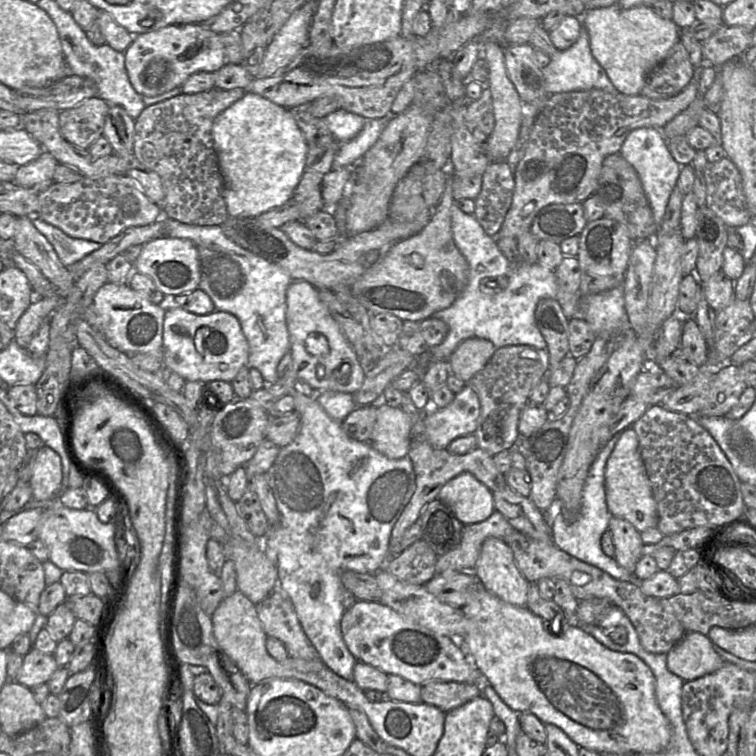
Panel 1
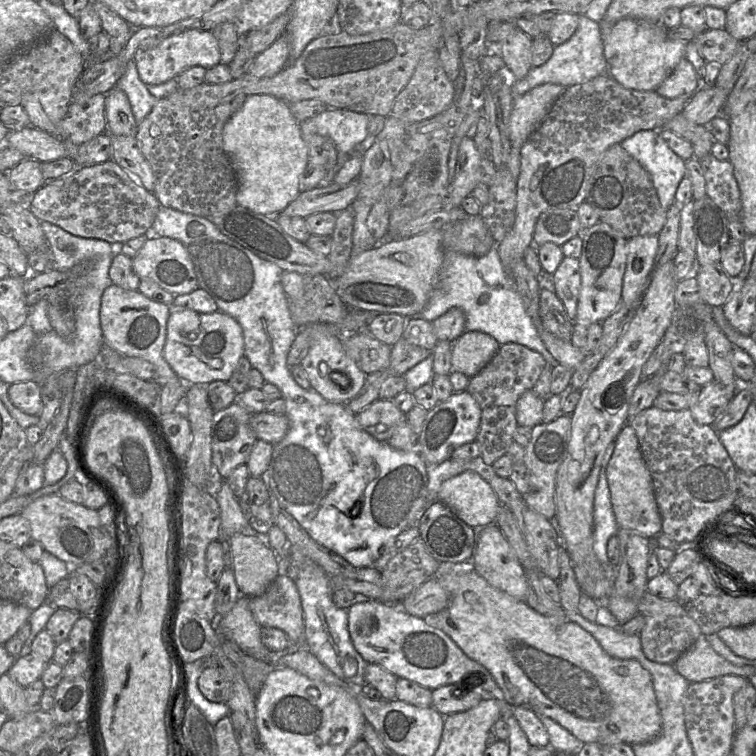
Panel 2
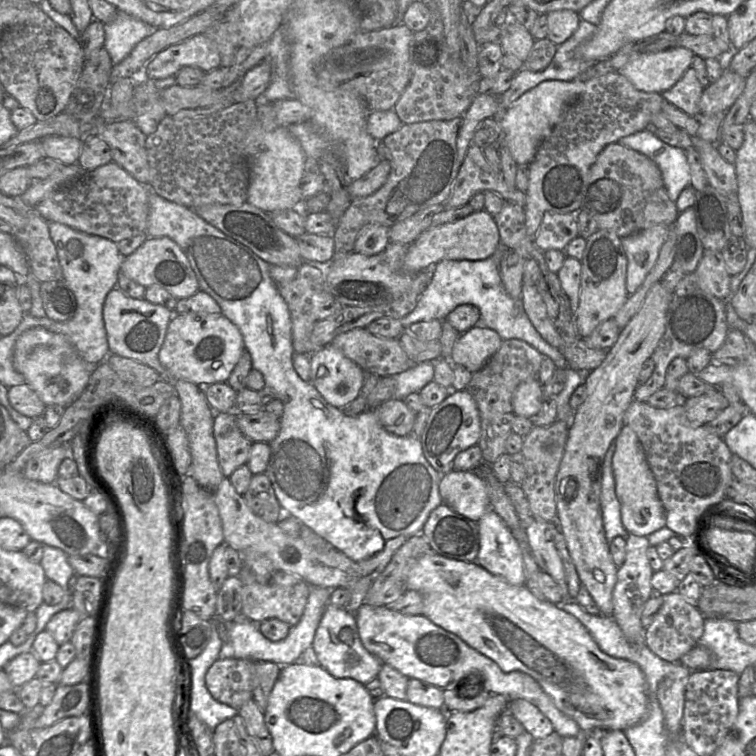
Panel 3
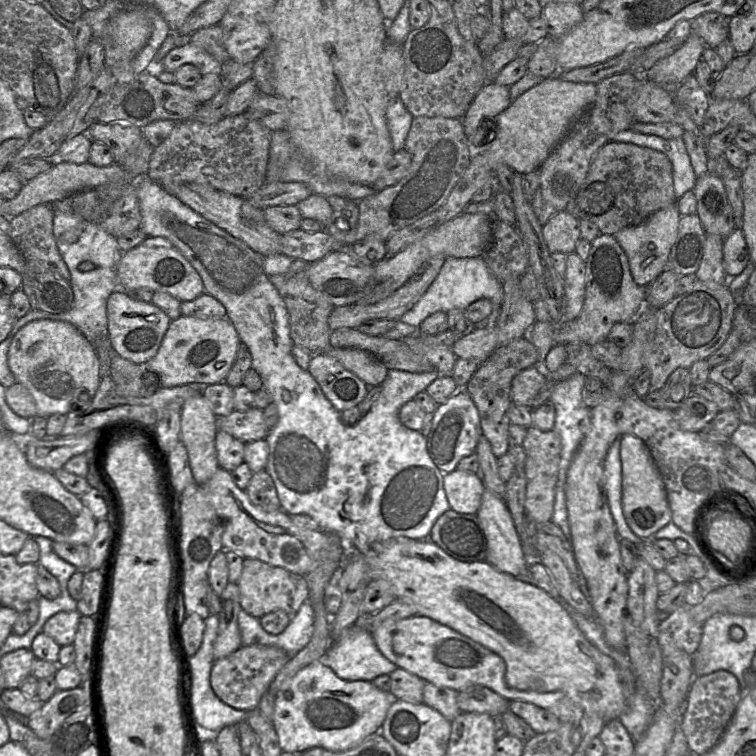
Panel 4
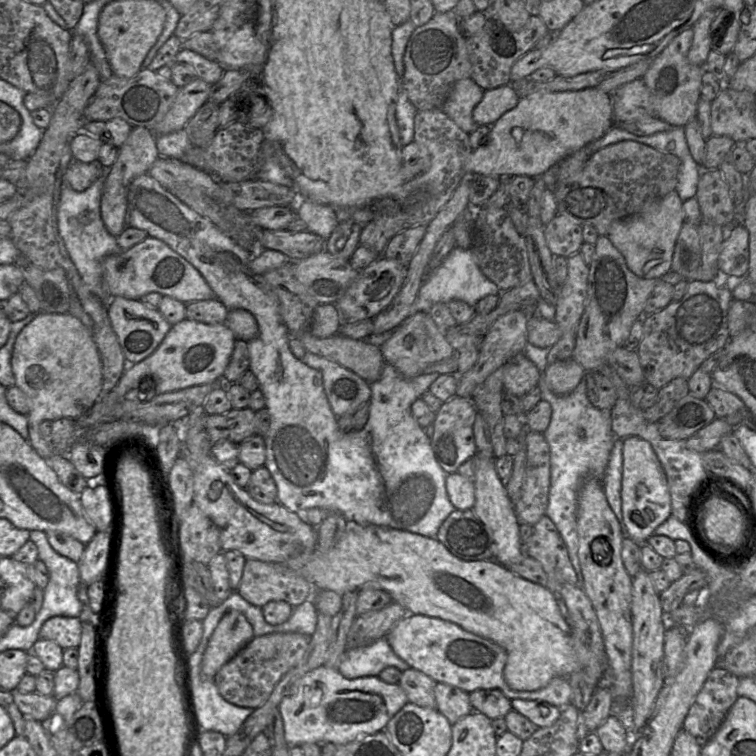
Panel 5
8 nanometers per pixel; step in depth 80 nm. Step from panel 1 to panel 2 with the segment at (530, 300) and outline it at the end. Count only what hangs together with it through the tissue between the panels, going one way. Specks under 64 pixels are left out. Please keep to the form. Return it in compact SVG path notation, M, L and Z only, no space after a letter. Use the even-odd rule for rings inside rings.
M497 245L482 257L445 251L437 285L424 309L414 317L432 322L452 308L463 310L466 317L464 332L485 332L500 345L521 344L540 353L551 367L558 364L528 315L516 282L502 265Z

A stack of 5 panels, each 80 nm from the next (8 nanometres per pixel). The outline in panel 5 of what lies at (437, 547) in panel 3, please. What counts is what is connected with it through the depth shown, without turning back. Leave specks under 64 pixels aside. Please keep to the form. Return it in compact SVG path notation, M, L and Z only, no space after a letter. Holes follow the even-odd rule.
M455 509L441 524L436 539L462 560L494 560L493 536L472 509Z

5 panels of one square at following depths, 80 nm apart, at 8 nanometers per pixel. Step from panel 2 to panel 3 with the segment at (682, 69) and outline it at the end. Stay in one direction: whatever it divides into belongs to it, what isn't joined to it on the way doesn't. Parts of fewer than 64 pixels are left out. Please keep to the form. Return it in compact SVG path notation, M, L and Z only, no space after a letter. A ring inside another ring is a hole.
M691 66L673 87L662 92L661 95L689 116L698 117L701 114L699 103L703 89Z

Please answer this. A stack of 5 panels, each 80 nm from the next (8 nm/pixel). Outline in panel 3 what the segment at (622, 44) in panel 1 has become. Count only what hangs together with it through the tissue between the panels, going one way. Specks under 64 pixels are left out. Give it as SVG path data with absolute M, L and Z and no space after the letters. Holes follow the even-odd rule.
M671 47L659 52L643 53L629 60L617 72L624 75L638 90L661 94L673 87L692 66L694 55L685 47Z

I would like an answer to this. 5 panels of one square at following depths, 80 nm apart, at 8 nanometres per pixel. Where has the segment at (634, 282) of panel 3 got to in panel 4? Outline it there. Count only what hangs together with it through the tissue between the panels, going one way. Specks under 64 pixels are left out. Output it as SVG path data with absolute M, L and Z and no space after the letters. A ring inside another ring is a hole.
M671 204L653 213L645 222L623 228L613 235L627 256L631 275L637 285L648 286L669 267L669 256L681 217L677 205Z

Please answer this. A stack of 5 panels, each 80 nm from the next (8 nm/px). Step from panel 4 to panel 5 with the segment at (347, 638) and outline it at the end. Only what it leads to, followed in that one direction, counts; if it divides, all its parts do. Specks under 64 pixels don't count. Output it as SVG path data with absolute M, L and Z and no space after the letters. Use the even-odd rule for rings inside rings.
M386 638L368 646L347 649L337 670L348 680L360 677L378 676L385 668L396 667L403 672L411 668L392 650Z

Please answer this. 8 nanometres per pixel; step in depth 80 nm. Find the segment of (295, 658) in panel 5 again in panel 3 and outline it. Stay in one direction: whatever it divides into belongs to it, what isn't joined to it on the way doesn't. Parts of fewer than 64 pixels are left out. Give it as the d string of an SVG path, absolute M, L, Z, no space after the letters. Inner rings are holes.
M221 657L208 669L205 683L212 697L239 709L253 698L255 662L249 659Z

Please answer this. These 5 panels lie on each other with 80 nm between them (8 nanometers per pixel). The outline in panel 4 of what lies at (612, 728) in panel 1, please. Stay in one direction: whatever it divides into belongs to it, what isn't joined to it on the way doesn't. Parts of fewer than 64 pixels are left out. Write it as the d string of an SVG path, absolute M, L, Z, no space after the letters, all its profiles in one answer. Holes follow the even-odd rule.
M395 538L395 539L386 540L386 541L382 541L382 542L375 542L374 544L372 544L370 550L367 553L357 553L357 554L363 554L363 555L366 556L367 574L368 574L369 580L381 579L381 580L388 581L392 585L392 587L395 591L396 598L398 598L401 601L409 604L415 610L416 615L418 614L418 615L429 617L429 618L439 622L440 624L443 624L443 625L457 631L458 633L474 640L475 642L478 642L479 644L483 645L484 647L490 649L494 653L501 656L503 658L503 660L505 661L505 664L506 664L505 682L511 688L521 690L521 691L538 691L538 692L562 691L575 704L575 706L578 707L583 713L596 713L597 715L599 715L604 720L604 722L608 722L608 721L613 720L613 719L619 719L619 716L624 711L625 706L626 706L626 697L625 697L625 694L624 694L622 683L620 682L620 665L613 658L611 658L610 656L607 656L606 654L600 652L593 644L591 644L586 639L584 634L580 631L580 629L577 627L577 625L575 624L573 619L568 615L568 613L564 610L564 608L558 603L558 601L553 599L544 590L542 590L542 589L540 589L540 588L538 588L538 587L536 587L532 584L526 583L526 582L522 581L521 579L513 577L509 574L503 573L503 572L497 570L496 568L494 568L491 564L489 564L486 561L463 562L463 561L459 561L457 559L454 559L453 557L449 556L445 551L443 551L438 545L436 545L435 543L430 541L429 539L413 540L413 539L408 539L408 538Z

